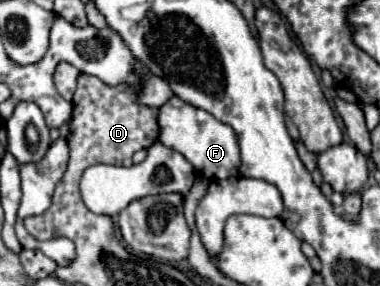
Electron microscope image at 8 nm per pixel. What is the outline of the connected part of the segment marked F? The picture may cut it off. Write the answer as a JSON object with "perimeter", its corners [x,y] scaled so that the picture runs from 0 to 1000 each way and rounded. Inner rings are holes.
{"perimeter":[[[466,336],[418,378],[418,497],[476,531],[513,580],[513,594],[550,629],[587,629],[624,608],[629,510],[613,448],[576,427],[550,392],[471,350]]]}

